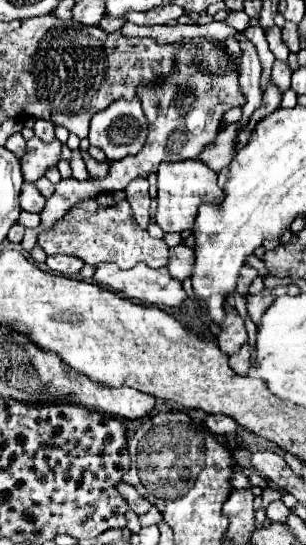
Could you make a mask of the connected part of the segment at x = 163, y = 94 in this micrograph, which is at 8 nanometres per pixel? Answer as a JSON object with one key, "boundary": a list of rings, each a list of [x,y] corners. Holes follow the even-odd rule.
{"boundary":[[[199,37],[189,41],[177,41],[179,55],[175,55],[175,75],[171,79],[163,79],[163,83],[141,83],[137,97],[141,99],[143,113],[149,121],[149,135],[147,145],[143,151],[135,157],[127,157],[123,161],[111,161],[109,173],[103,179],[87,179],[87,181],[75,181],[75,179],[63,179],[55,193],[47,199],[47,209],[41,213],[41,225],[35,229],[27,229],[25,239],[21,241],[21,247],[27,247],[25,251],[31,251],[31,247],[37,241],[37,235],[47,231],[57,219],[61,219],[67,211],[77,207],[83,199],[95,199],[103,193],[113,191],[125,191],[125,187],[137,179],[137,177],[149,177],[151,173],[157,173],[159,163],[175,163],[185,159],[197,159],[197,155],[217,137],[217,129],[221,123],[223,113],[227,113],[233,107],[243,107],[245,95],[237,81],[237,67],[231,63],[231,59],[223,59],[223,71],[219,75],[211,75],[211,71],[203,71],[199,63],[195,63],[195,47],[199,43],[215,43],[217,39],[211,37]],[[61,213],[61,217],[59,217]]]}

